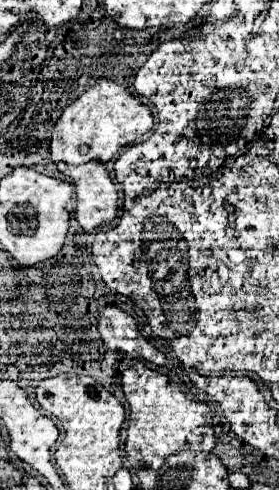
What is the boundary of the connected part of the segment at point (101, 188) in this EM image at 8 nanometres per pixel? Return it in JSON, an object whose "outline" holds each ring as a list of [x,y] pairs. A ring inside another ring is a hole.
{"outline":[[[89,161],[83,165],[67,165],[67,163],[57,163],[57,169],[71,181],[75,183],[75,195],[77,195],[77,207],[75,207],[75,219],[83,227],[85,233],[91,233],[93,229],[107,225],[109,221],[115,219],[117,215],[117,189],[109,179],[109,173],[105,171],[105,165],[99,161]]]}

